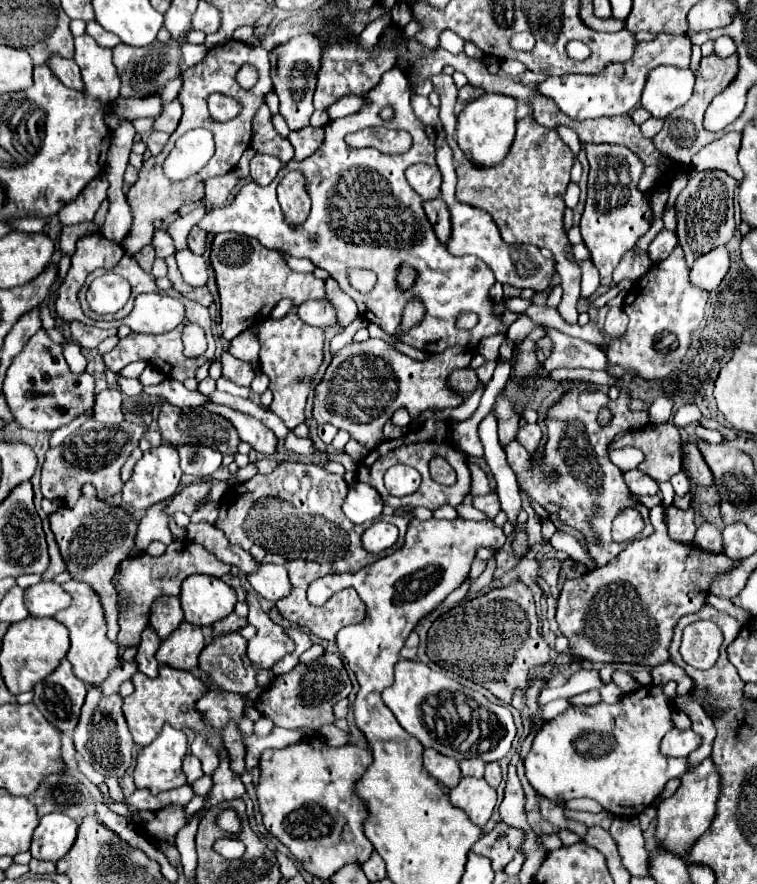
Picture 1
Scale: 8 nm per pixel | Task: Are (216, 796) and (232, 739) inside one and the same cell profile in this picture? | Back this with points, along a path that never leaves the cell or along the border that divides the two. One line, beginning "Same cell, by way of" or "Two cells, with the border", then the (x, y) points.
Two cells, with the border (226, 750), (229, 752), (230, 755), (230, 768), (232, 769), (232, 771), (234, 771), (234, 773), (236, 773), (240, 777)

